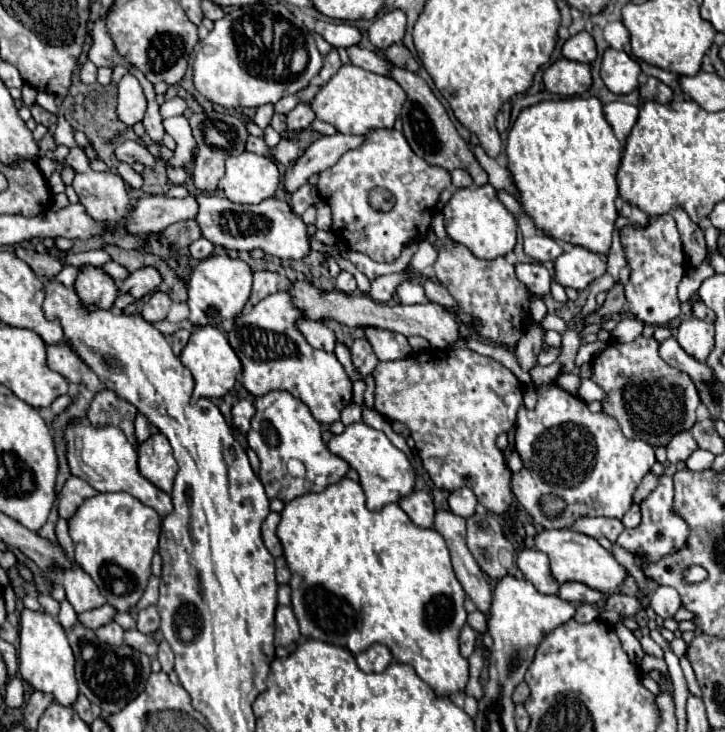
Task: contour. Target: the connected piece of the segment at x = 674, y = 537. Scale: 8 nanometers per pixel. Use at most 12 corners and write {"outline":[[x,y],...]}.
{"outline":[[673,480],[641,502],[641,524],[617,538],[657,562],[685,544],[689,526],[673,512]]}

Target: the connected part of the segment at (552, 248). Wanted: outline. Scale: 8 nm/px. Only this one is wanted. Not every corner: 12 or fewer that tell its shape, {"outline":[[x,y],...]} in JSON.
{"outline":[[547,234],[523,240],[525,254],[537,262],[555,260],[561,246]]}

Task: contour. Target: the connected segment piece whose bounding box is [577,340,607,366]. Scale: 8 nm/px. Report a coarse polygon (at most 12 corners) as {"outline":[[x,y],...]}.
{"outline":[[601,340],[581,346],[577,354],[577,366],[591,360],[607,344]]}

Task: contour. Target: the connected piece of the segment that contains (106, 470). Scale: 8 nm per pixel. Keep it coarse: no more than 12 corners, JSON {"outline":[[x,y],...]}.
{"outline":[[65,426],[71,474],[97,492],[127,492],[173,510],[137,470],[137,450],[115,426]]}

